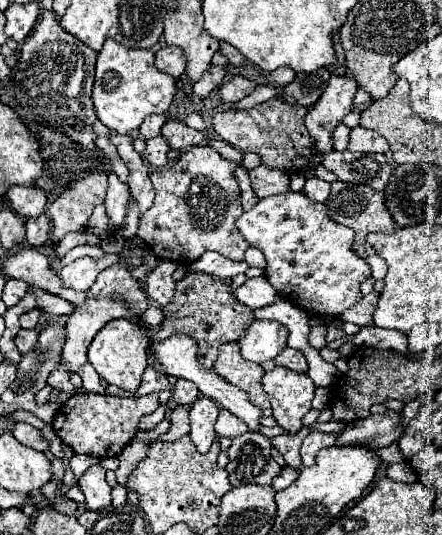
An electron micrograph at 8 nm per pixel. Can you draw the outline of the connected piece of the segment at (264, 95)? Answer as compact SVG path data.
M256 86L256 90L250 96L246 96L244 100L240 100L238 104L234 104L234 108L236 110L248 110L248 108L258 106L262 102L268 102L276 94L278 94L278 88L274 88L274 86Z

